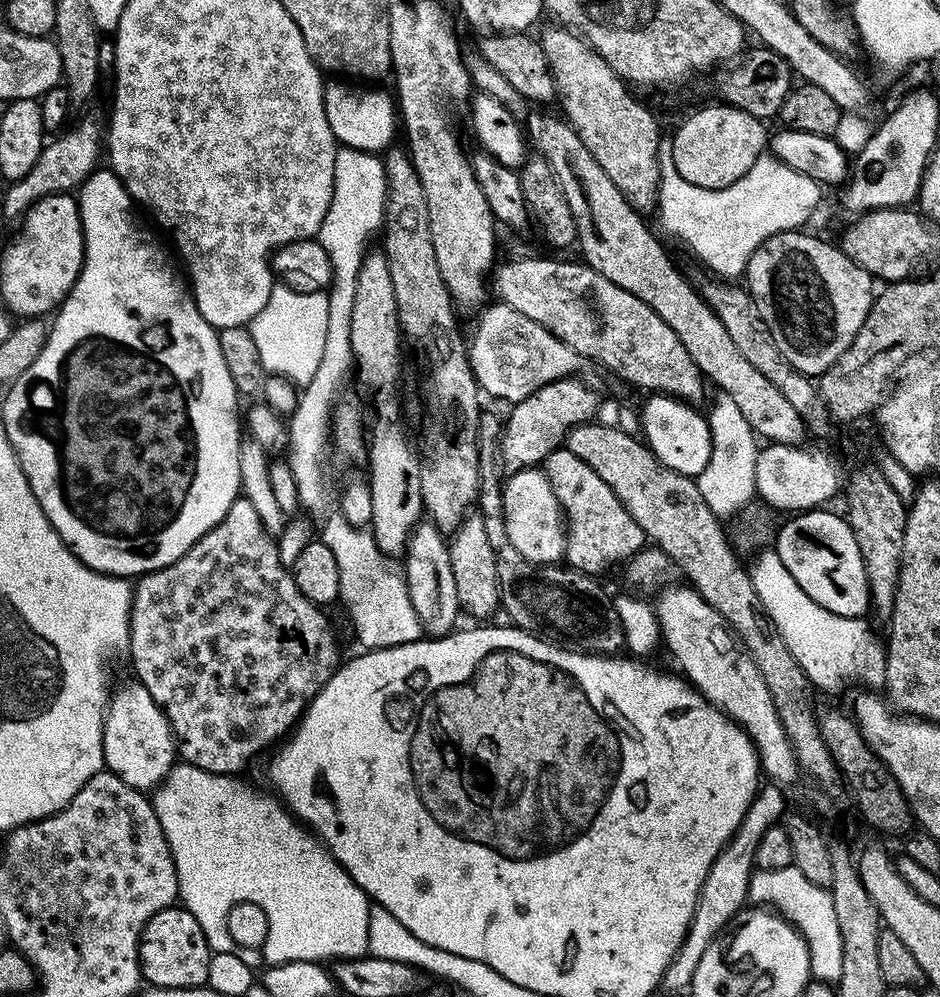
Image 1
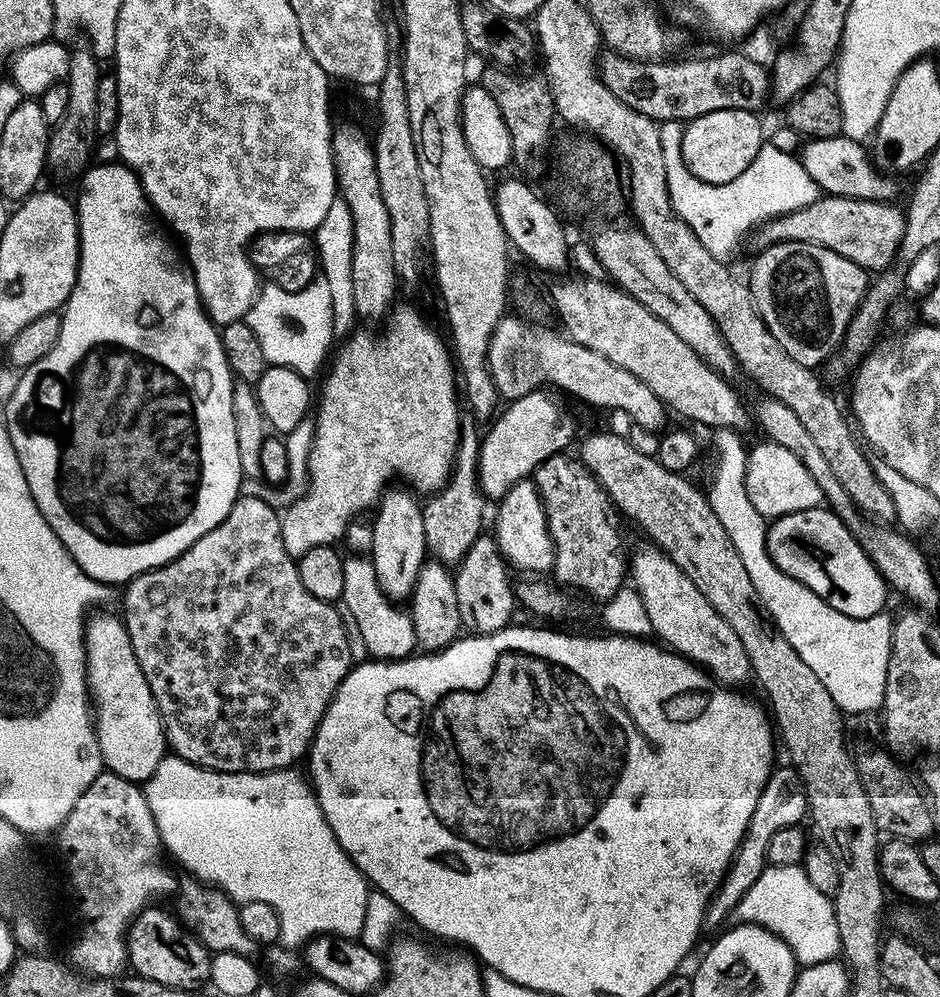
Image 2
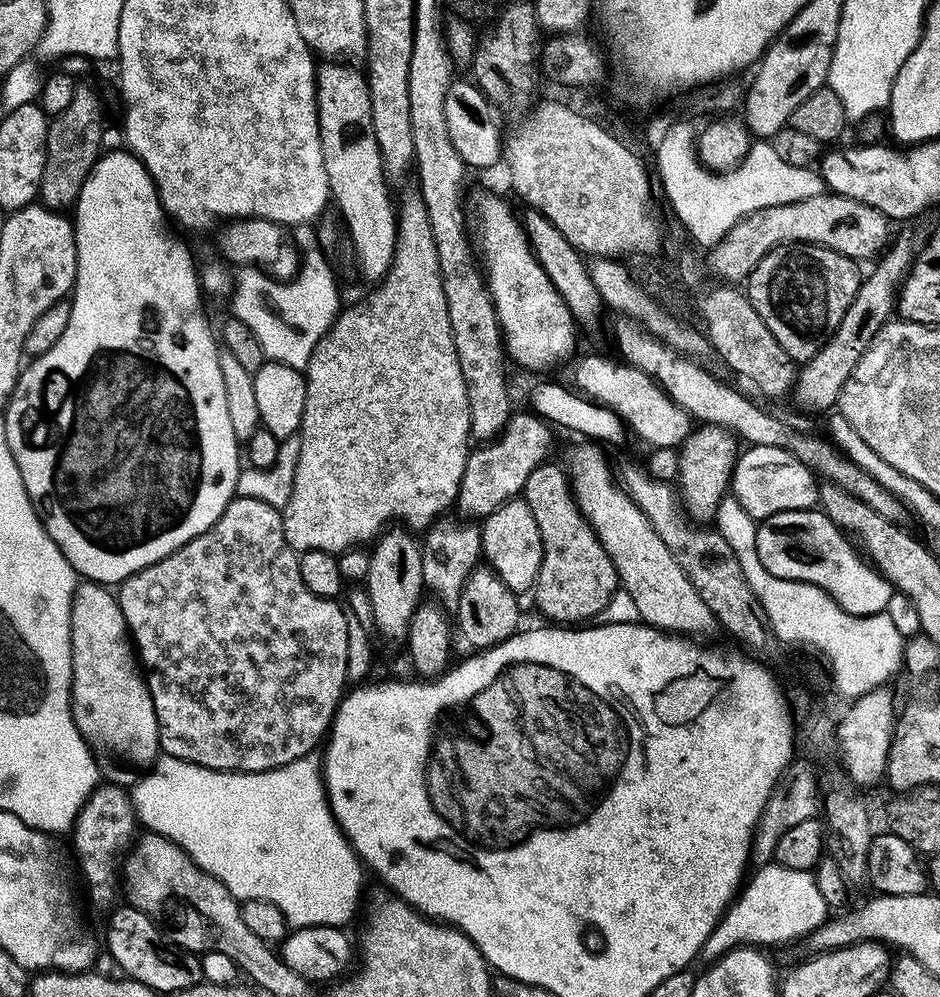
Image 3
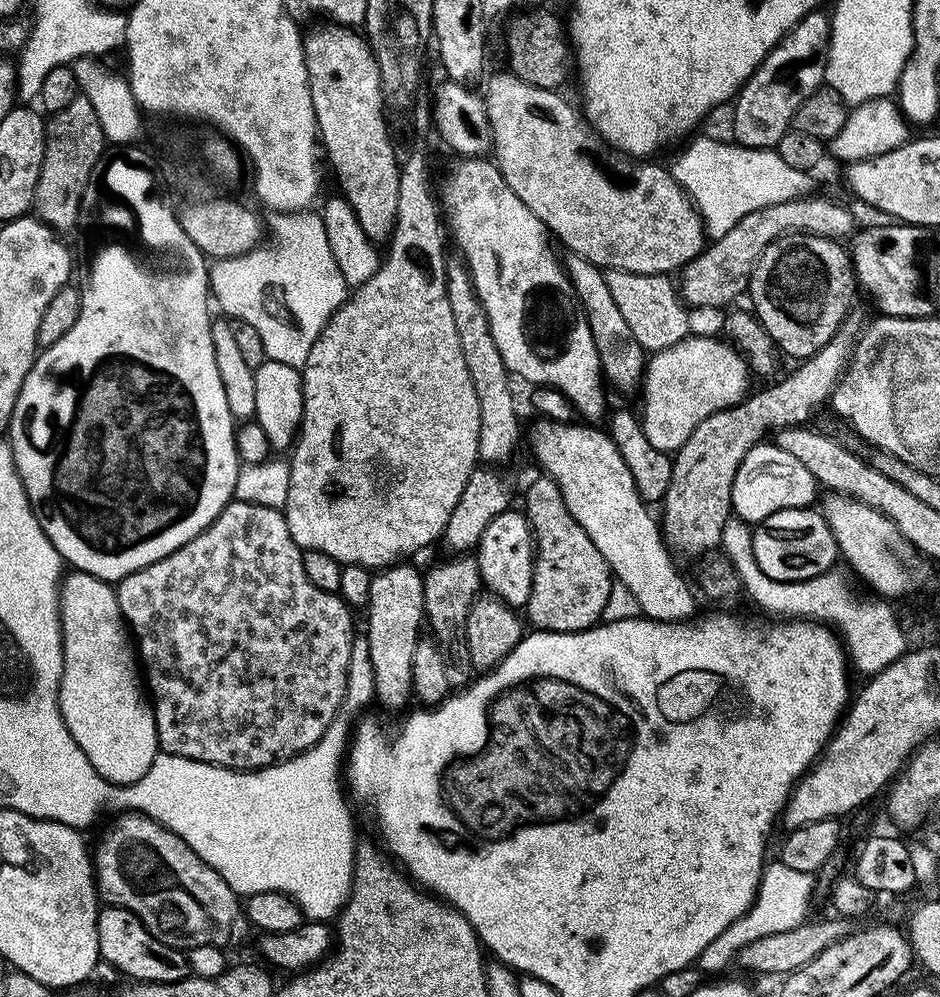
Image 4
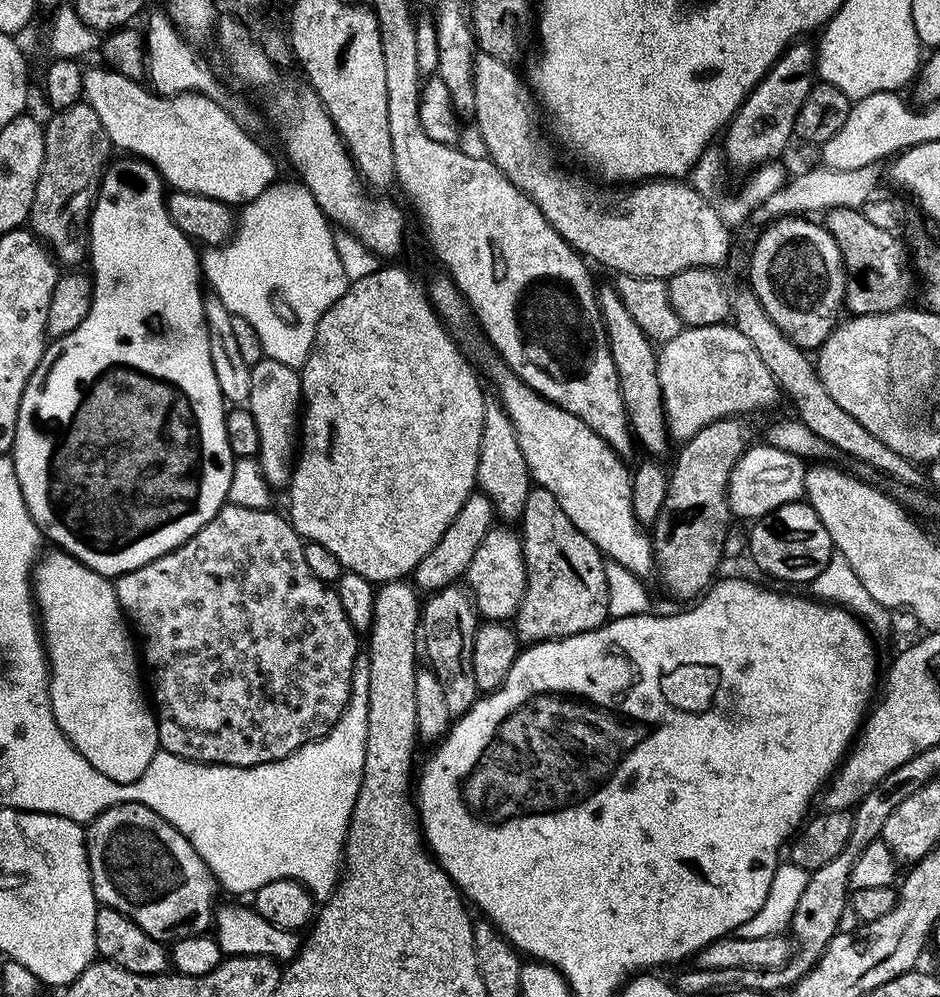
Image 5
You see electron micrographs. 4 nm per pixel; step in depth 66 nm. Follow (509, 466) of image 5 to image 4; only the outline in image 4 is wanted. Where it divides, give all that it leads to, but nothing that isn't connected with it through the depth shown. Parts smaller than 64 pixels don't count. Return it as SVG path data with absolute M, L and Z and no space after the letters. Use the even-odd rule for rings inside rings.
M460 258L449 259L445 270L445 286L450 298L450 314L454 314L454 327L458 329L458 342L462 342L462 354L466 358L466 370L470 370L470 382L474 382L474 395L478 397L478 457L485 465L504 466L516 452L520 436L520 416L516 413L516 396L512 393L512 380L498 346L494 346L494 334L490 334L490 322L486 310L472 285L468 268Z

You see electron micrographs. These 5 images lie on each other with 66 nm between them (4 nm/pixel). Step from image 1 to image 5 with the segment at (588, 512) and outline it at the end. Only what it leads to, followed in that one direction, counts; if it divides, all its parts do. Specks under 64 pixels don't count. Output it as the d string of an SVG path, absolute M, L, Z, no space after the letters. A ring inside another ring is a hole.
M539 486L532 487L528 491L518 528L524 541L526 566L526 594L514 617L516 634L521 641L531 646L539 644L541 640L561 640L567 636L577 636L604 625L609 619L605 557L594 546L594 542L590 542L590 538L586 538L586 534L582 534L582 530L578 530L578 526L570 522L570 518L566 518L566 510L558 506L558 498L554 498L550 490Z

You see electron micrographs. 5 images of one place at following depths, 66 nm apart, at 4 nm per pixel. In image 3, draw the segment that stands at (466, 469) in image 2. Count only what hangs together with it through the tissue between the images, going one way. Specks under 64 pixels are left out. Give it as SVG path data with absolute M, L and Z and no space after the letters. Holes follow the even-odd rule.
M441 518L429 527L421 539L422 574L425 587L436 594L435 599L448 610L455 609L461 597L462 586L479 565L481 553L481 534L479 525Z

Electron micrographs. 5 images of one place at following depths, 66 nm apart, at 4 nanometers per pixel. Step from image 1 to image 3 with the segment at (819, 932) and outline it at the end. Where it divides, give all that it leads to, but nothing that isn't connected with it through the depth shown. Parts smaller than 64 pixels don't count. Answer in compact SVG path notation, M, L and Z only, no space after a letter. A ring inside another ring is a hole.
M775 862L757 867L755 871L751 873L736 899L728 905L727 912L710 934L710 938L706 938L699 955L701 961L715 962L731 948L741 946L788 944L791 940L800 939L803 941L812 935L815 928L829 919L829 906L822 898L815 875L811 871L790 870Z

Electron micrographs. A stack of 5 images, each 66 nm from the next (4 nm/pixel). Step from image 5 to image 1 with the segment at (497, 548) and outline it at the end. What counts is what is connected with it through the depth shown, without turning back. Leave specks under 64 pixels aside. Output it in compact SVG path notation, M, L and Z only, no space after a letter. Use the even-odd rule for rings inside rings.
M539 467L523 468L520 472L511 473L503 481L504 485L504 521L506 534L531 564L560 564L564 560L564 538L566 535L566 517L554 490Z

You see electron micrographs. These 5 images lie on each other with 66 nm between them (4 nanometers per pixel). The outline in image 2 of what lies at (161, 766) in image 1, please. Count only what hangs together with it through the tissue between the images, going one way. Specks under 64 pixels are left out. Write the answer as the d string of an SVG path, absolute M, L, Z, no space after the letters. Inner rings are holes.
M99 612L89 615L84 625L84 661L100 756L107 771L127 780L145 782L159 770L164 752L166 756L164 723L160 721L154 694L150 694L146 674L142 674L138 658L134 658L134 646L130 646L123 619Z

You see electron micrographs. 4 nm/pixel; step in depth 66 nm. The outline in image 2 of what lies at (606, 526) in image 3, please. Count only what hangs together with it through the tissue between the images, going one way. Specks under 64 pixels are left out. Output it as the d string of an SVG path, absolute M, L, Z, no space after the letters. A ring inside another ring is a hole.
M655 546L647 547L638 549L633 556L631 553L630 584L642 598L642 606L646 606L655 639L700 665L713 681L724 686L740 686L744 679L749 679L752 667L738 634L734 634L726 618L702 598L702 590L686 578L669 556Z

